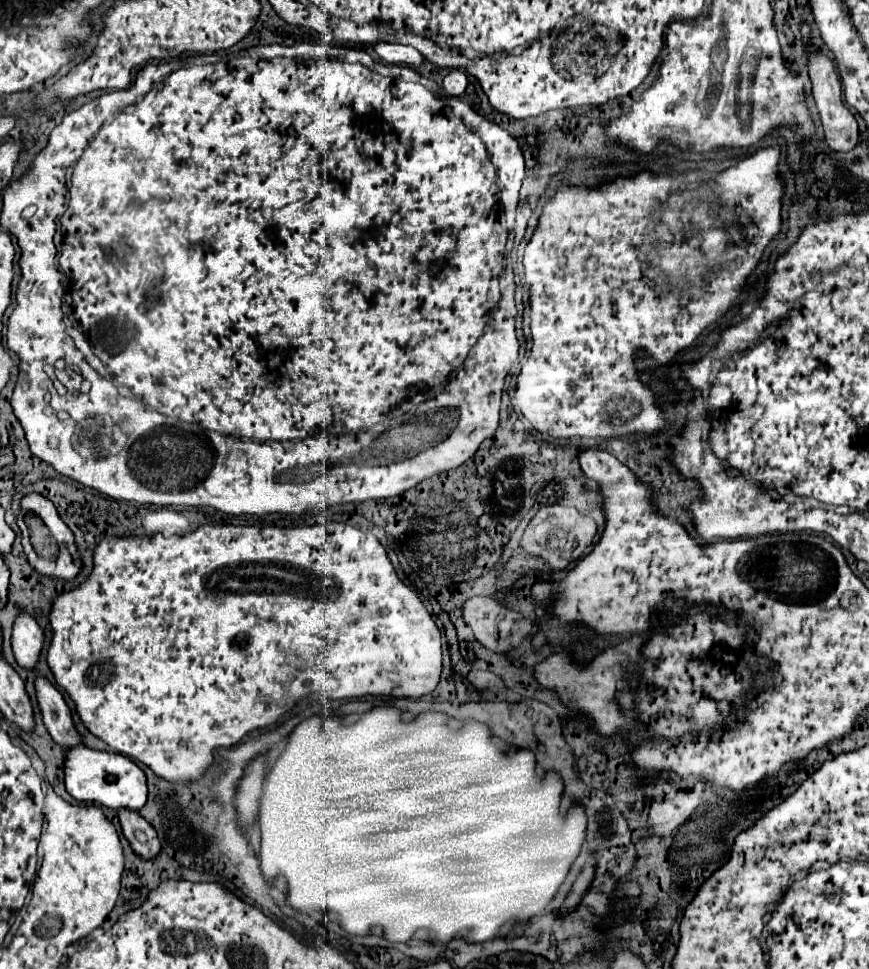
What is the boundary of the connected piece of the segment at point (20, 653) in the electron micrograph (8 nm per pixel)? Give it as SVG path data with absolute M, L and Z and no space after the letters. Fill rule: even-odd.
M20 614L16 618L12 632L12 648L18 666L34 672L44 648L44 632L32 616Z

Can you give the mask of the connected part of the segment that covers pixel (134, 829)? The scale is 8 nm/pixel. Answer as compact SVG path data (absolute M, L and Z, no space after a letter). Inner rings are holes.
M122 810L120 824L122 824L122 832L124 832L126 840L130 842L136 856L140 856L142 860L154 860L160 854L162 846L158 842L156 830L138 812Z

